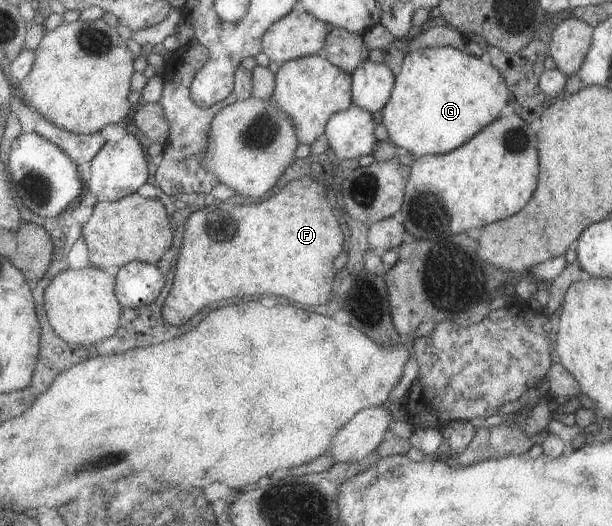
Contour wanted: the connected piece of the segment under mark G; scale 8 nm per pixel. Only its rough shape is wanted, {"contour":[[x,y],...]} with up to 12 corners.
{"contour":[[451,46],[398,55],[379,110],[394,146],[446,154],[509,90]]}

